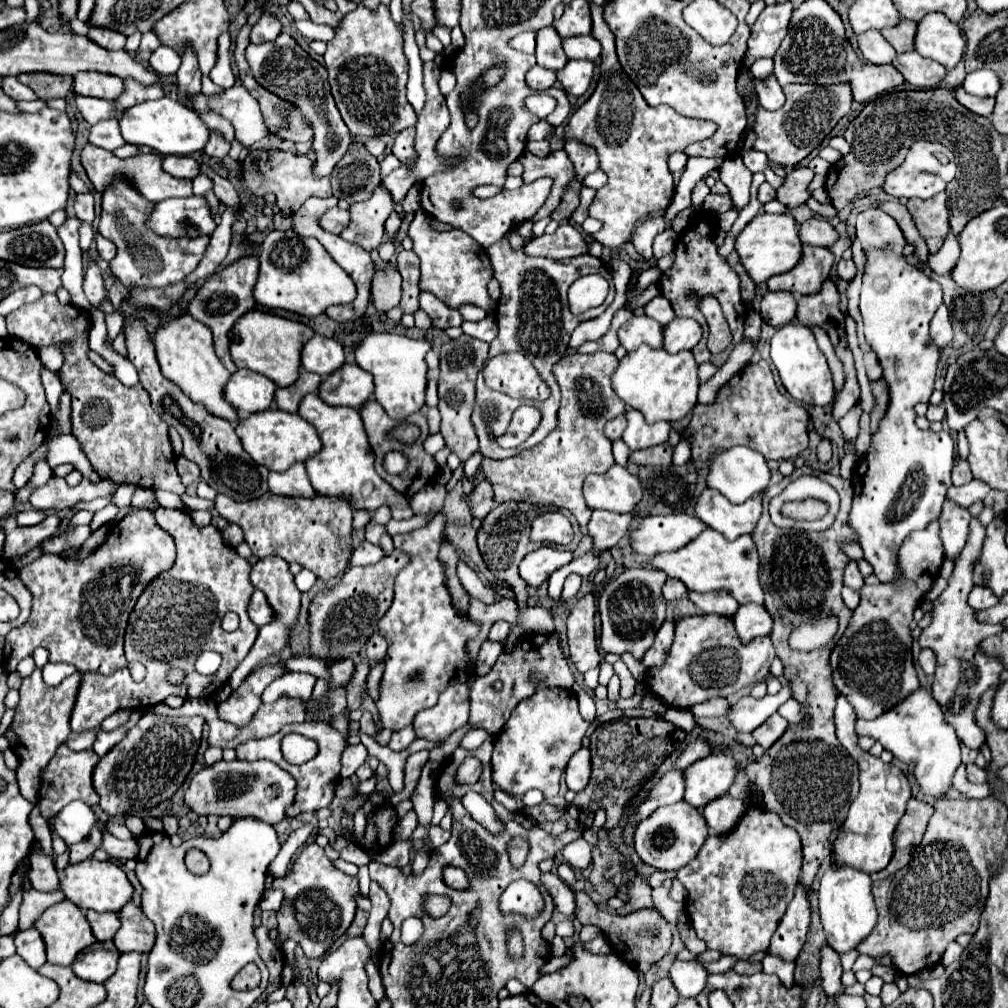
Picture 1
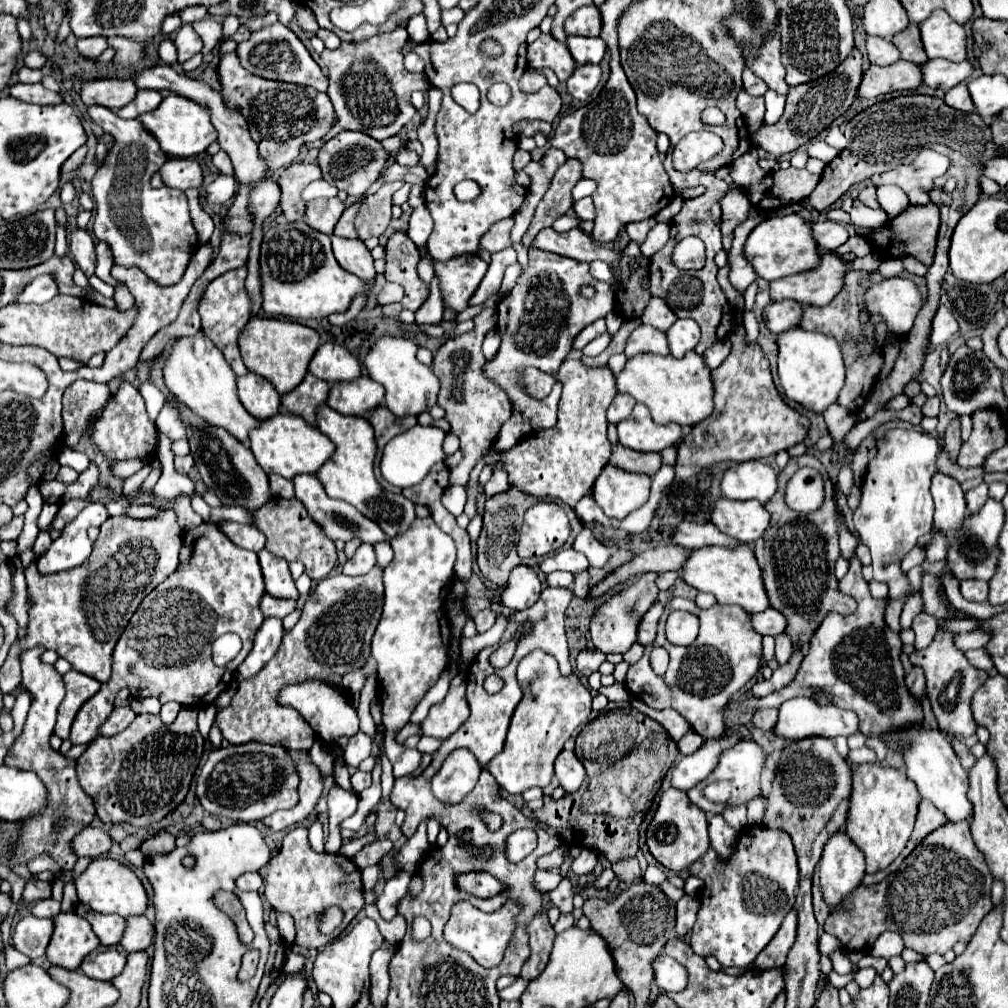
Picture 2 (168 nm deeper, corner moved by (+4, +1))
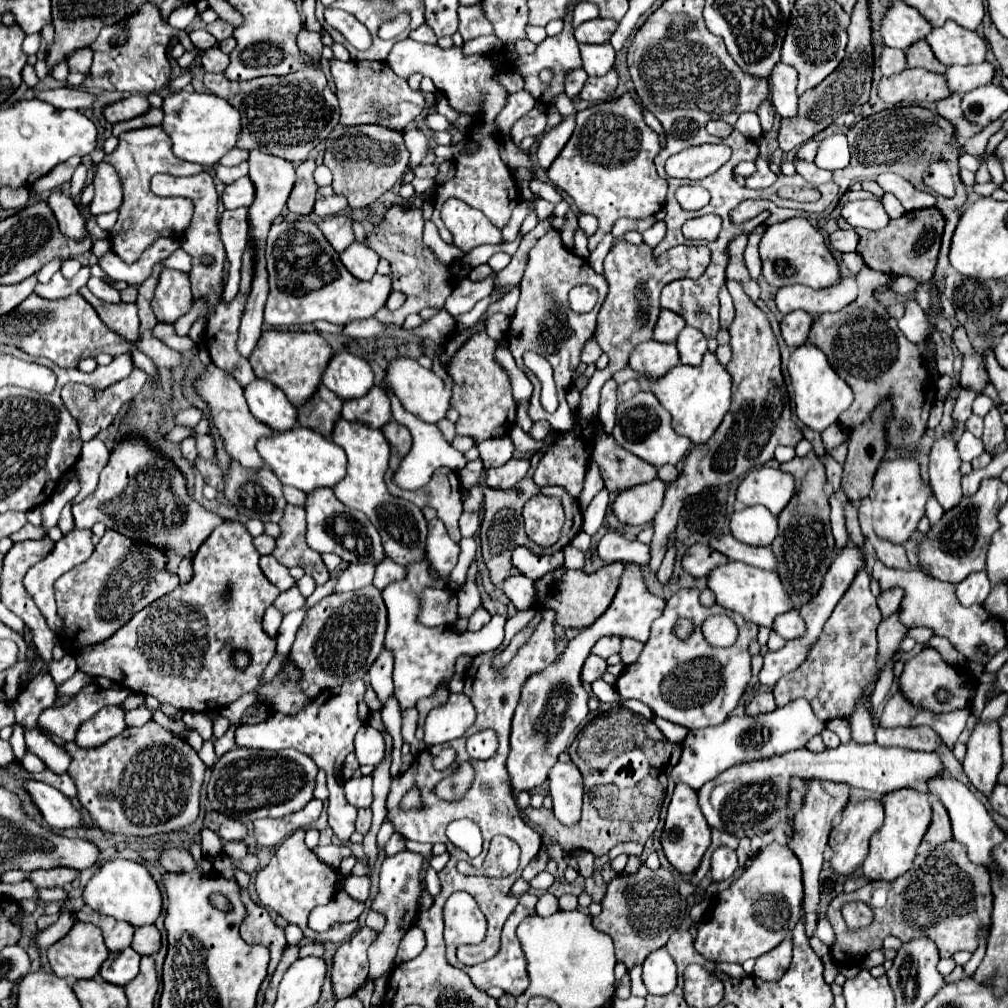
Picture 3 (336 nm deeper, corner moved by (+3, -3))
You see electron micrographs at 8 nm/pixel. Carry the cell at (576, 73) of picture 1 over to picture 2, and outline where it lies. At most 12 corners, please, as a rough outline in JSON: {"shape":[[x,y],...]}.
{"shape":[[576,67],[568,93],[586,101],[602,79],[602,69]]}

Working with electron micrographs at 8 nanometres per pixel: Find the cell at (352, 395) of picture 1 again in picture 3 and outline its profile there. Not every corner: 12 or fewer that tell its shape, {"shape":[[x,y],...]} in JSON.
{"shape":[[385,389],[347,399],[341,417],[381,429],[391,421]]}

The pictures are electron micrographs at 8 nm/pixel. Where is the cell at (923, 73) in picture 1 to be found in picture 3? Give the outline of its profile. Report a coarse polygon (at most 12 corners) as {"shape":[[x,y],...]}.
{"shape":[[951,65],[949,91],[967,93],[993,79],[993,65]]}

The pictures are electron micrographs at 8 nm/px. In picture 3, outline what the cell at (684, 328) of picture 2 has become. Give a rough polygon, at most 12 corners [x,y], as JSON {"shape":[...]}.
{"shape":[[687,325],[677,337],[681,363],[699,365],[707,339]]}

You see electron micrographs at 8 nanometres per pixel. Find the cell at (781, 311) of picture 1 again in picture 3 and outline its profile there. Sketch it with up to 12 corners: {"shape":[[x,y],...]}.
{"shape":[[805,311],[781,317],[781,335],[789,347],[807,341],[813,317]]}

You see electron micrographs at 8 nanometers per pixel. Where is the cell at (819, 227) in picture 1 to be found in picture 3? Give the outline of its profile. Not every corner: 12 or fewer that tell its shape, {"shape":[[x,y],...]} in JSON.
{"shape":[[837,229],[829,241],[837,251],[855,251],[859,235]]}

